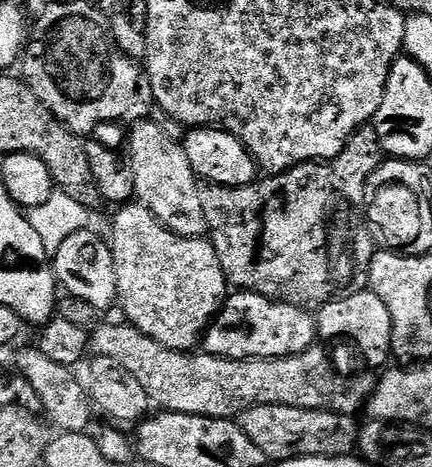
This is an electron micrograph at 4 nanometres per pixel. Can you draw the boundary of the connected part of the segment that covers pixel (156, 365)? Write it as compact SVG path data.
M98 324L88 334L88 352L115 359L123 371L131 371L147 391L150 402L161 411L229 419L255 405L281 404L303 409L324 407L330 413L357 415L373 393L374 374L344 377L327 358L317 357L313 347L288 357L216 357L204 351L172 349L155 343L134 325L120 324Z

